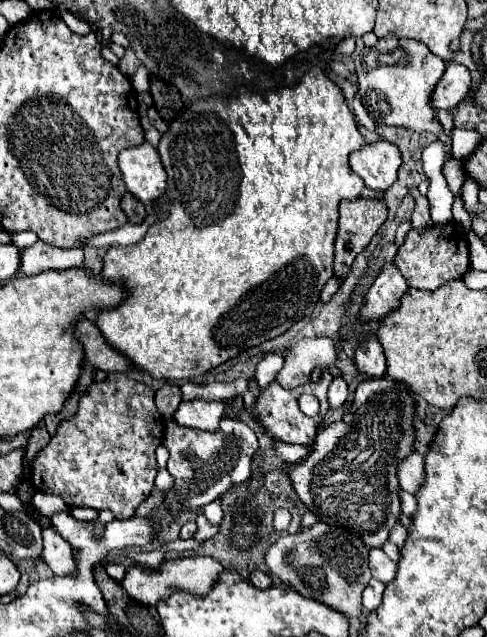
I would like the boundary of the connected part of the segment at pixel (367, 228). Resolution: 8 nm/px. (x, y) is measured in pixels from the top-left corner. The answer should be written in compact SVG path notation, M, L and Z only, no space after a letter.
M354 199L354 201L340 201L340 223L338 223L338 233L336 233L336 255L334 255L334 277L344 281L350 273L350 267L356 259L358 253L366 249L370 239L376 235L380 225L388 217L388 207L380 199Z

